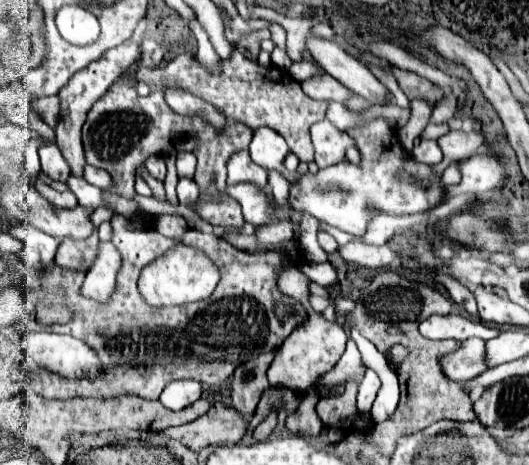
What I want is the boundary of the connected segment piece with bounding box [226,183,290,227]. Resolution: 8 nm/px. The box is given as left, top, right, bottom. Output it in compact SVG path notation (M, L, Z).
M240 183L240 185L234 185L234 187L226 187L228 195L232 199L236 199L240 205L242 205L242 215L244 215L244 221L246 223L252 223L252 225L266 225L266 223L278 223L278 221L286 221L290 219L288 213L276 209L276 213L268 215L266 213L266 207L268 207L268 199L262 191L258 191L254 185L248 185L248 183Z

